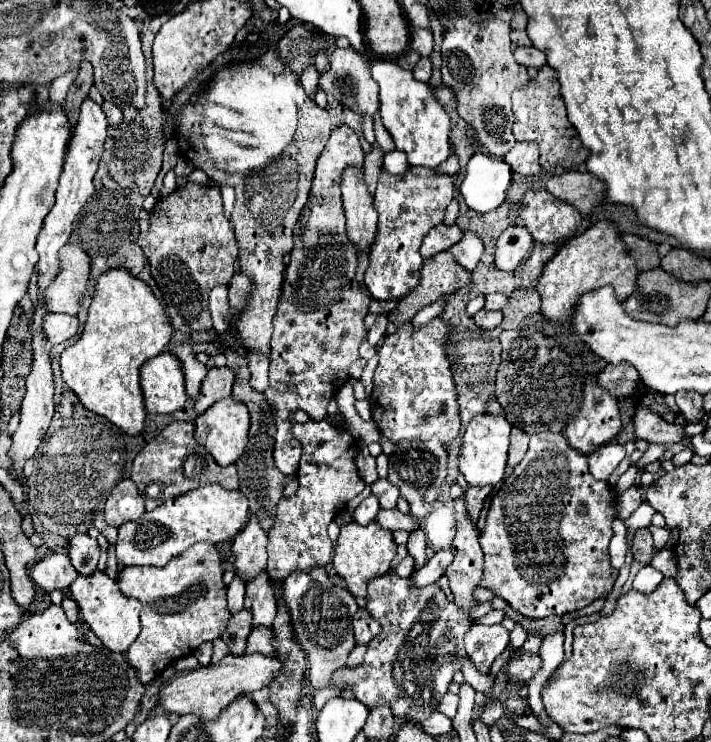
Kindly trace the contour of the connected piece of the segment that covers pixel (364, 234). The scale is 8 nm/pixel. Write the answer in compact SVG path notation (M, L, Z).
M345 169L341 191L347 217L347 235L365 251L371 247L377 233L377 211L373 209L373 197L361 179L359 169Z

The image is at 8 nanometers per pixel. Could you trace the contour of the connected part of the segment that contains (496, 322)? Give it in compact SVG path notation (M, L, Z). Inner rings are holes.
M481 309L481 311L475 313L473 321L475 321L475 325L477 325L479 329L483 329L483 331L493 331L493 329L497 329L497 327L501 325L501 321L503 321L503 313L501 313L501 311Z

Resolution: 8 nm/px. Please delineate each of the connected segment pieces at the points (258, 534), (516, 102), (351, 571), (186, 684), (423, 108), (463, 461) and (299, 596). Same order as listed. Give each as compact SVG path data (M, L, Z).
M257 515L249 517L249 523L245 525L245 529L233 539L233 555L235 559L235 569L243 579L253 579L257 573L261 573L263 569L267 569L267 533L265 529L259 525Z
M543 65L535 79L531 79L525 87L519 87L513 91L513 135L517 141L535 141L539 145L541 155L541 167L543 171L549 171L555 165L569 169L577 169L587 159L587 149L581 145L579 135L575 127L569 123L563 99L559 95L559 83L557 73Z
M355 521L341 527L335 551L333 551L333 569L347 581L347 589L355 597L367 595L367 583L377 577L385 575L391 567L391 561L397 555L397 543L393 541L393 533L371 521L369 525L359 525Z
M253 653L253 655L227 655L217 665L197 667L193 671L185 671L183 675L175 677L163 691L157 695L157 705L163 705L167 713L175 715L197 715L201 721L211 721L225 709L231 701L241 695L249 695L267 687L273 681L273 675L281 669L281 661L271 655Z
M365 53L373 71L373 79L379 83L379 113L383 119L385 129L395 141L395 147L399 151L407 153L407 159L411 165L421 165L421 167L437 167L441 165L449 155L449 133L451 133L451 119L445 113L437 101L431 99L431 87L427 83L419 83L413 79L413 73L407 69L401 69L395 59L379 59L379 57L369 57Z
M481 413L471 419L463 435L461 455L459 455L459 471L465 475L465 481L469 485L495 485L501 481L507 461L509 433L511 433L511 425L505 419L505 415Z
M325 569L311 571L309 575L297 573L289 575L283 583L283 603L291 615L291 625L295 639L301 649L307 653L307 679L315 689L327 687L331 673L339 667L345 667L349 651L355 647L353 639L353 615L357 611L355 597L349 591L337 589Z

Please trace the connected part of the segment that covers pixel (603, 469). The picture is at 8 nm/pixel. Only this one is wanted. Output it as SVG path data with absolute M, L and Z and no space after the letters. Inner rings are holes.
M607 443L601 445L599 449L595 449L589 455L589 471L595 479L599 481L607 481L611 477L611 473L615 471L615 467L623 461L625 457L625 447L619 443Z

